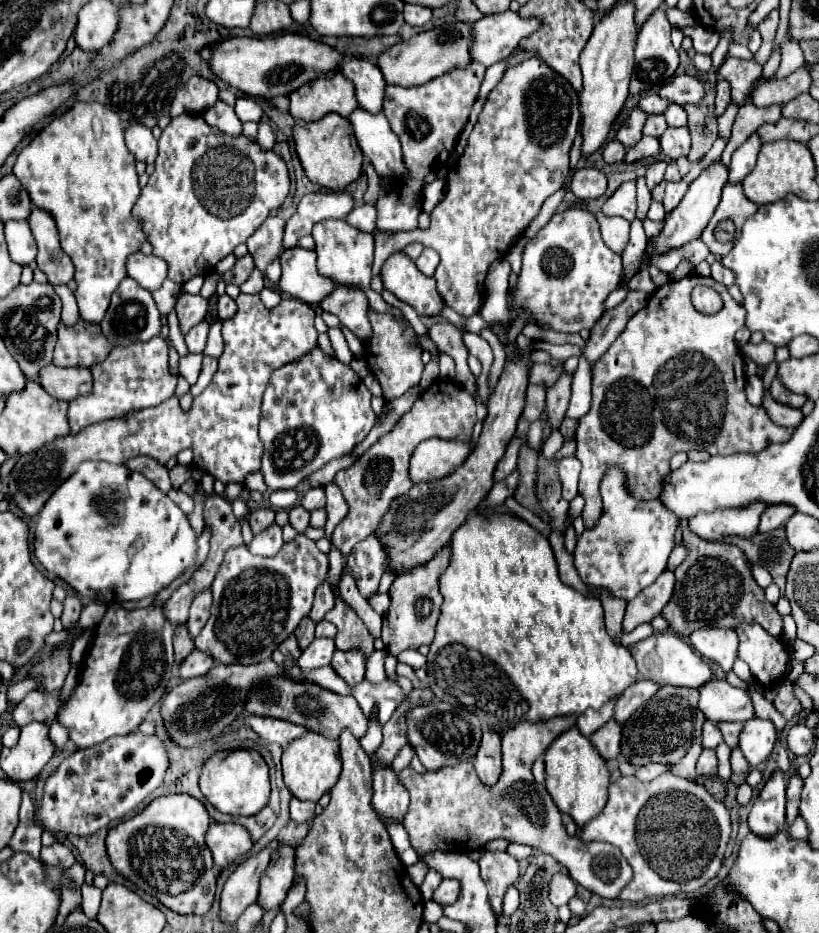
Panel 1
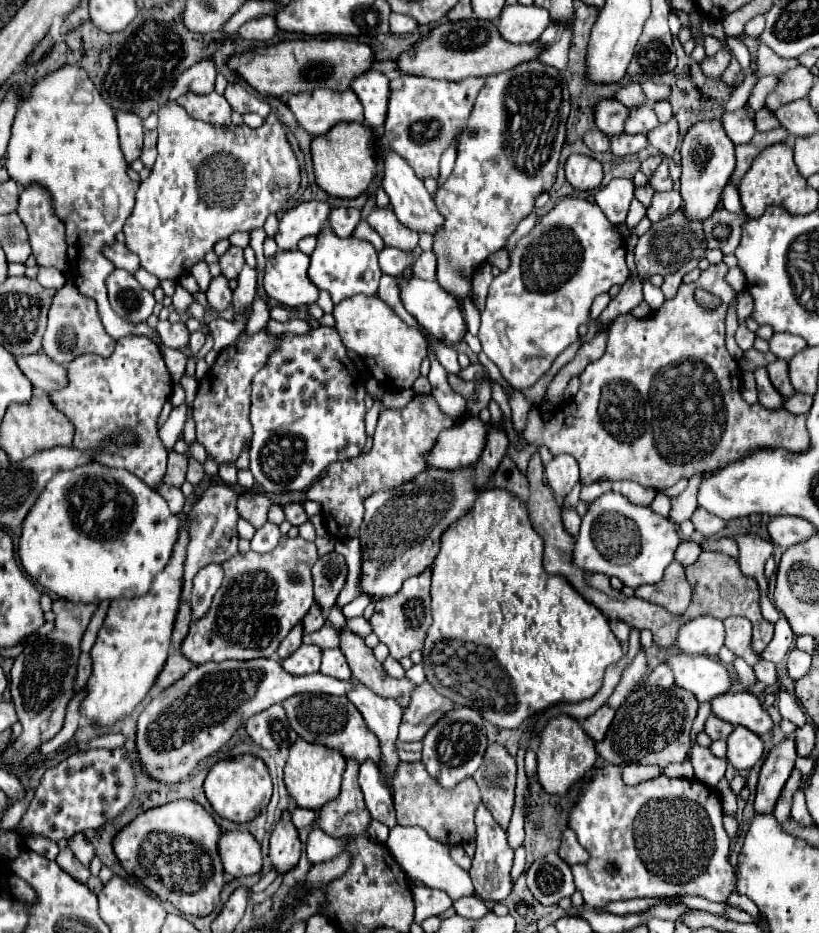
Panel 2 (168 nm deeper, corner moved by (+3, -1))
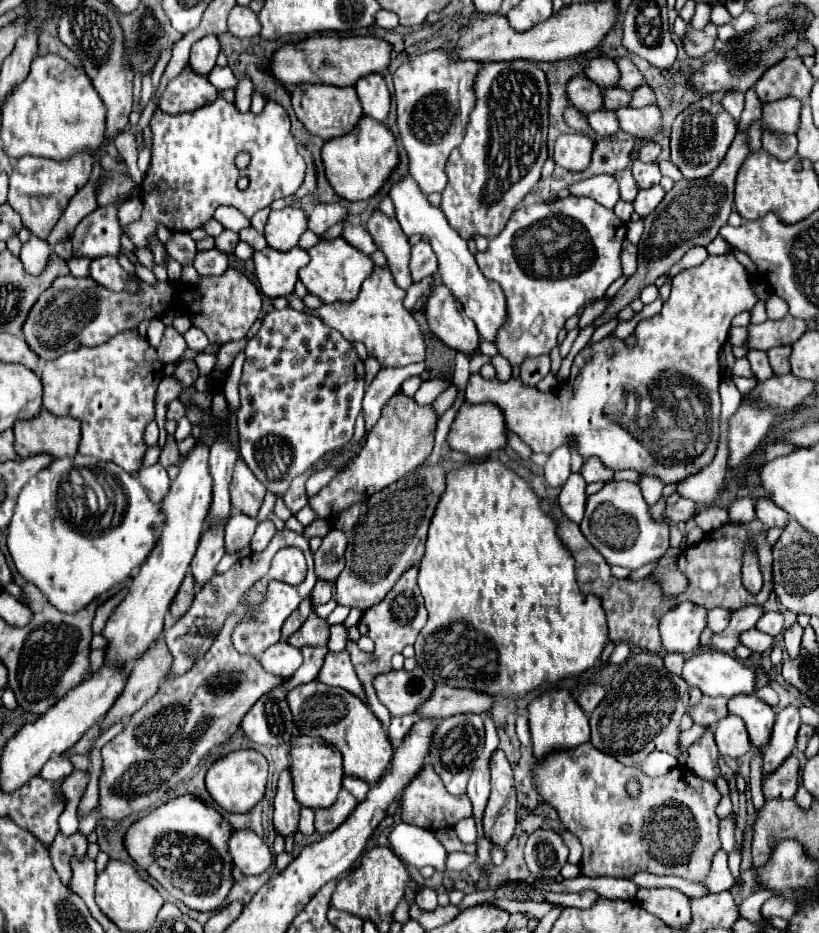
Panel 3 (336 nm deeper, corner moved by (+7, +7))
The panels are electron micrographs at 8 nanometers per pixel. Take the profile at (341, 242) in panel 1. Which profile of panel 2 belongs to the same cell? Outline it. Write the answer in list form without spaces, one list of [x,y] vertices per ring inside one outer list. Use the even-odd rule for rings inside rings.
[[[325,227],[317,235],[317,247],[311,253],[311,267],[309,267],[309,279],[319,287],[329,291],[333,303],[353,297],[357,293],[361,295],[373,295],[379,287],[381,269],[377,265],[377,251],[371,243],[365,243],[355,237],[341,239],[333,233],[331,227]]]

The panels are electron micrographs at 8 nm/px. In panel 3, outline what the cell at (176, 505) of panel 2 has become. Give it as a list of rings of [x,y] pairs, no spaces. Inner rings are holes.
[[[155,463],[147,469],[141,469],[139,471],[139,481],[145,487],[149,499],[153,499],[153,503],[161,503],[163,497],[167,495],[167,491],[169,491],[169,485],[171,485],[171,479],[169,479],[167,471],[159,463]]]

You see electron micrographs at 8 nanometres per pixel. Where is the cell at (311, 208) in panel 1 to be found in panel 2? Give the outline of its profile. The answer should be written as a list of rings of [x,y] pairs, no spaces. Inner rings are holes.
[[[303,201],[303,203],[299,203],[297,207],[293,207],[291,211],[287,211],[287,213],[281,217],[279,231],[277,231],[277,235],[275,235],[275,241],[277,241],[279,249],[295,249],[299,239],[303,239],[303,237],[307,237],[307,235],[317,235],[317,233],[323,229],[323,225],[327,225],[329,213],[331,213],[331,207],[329,207],[329,203],[325,203],[325,201]]]

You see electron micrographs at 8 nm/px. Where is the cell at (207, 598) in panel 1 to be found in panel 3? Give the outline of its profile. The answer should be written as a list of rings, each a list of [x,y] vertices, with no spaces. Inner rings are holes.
[[[221,523],[221,527],[207,527],[205,533],[201,535],[197,553],[191,561],[191,573],[199,587],[203,587],[215,575],[217,563],[225,555],[223,535],[225,535],[225,523]]]

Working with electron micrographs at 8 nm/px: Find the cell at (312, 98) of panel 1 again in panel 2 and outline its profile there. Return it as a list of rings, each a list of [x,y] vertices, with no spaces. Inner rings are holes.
[[[315,89],[295,93],[289,97],[287,105],[299,125],[311,135],[323,135],[339,121],[363,123],[361,103],[351,89]]]

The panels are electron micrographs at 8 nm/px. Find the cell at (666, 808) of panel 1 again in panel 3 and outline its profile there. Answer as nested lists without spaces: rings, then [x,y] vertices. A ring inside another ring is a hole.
[[[585,743],[571,751],[549,751],[545,759],[537,759],[533,765],[533,785],[543,801],[557,811],[567,831],[579,837],[583,845],[579,867],[587,877],[631,877],[639,871],[647,871],[653,875],[679,875],[689,881],[701,881],[709,873],[715,851],[721,849],[719,819],[715,815],[721,793],[711,781],[693,775],[687,767],[673,767],[665,775],[647,777],[637,765],[625,767],[617,763],[617,759],[597,751],[591,743]],[[631,777],[641,783],[641,793],[633,801],[625,791],[625,783]]]

